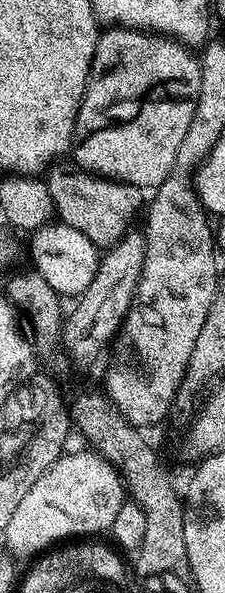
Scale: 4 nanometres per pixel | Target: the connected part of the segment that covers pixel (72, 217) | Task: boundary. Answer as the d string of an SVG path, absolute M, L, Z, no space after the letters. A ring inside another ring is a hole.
M55 162L50 165L44 179L48 194L52 194L54 216L91 240L99 250L111 248L131 231L134 215L143 207L143 189L123 184L121 180L110 180L106 176L96 176L78 167L73 162Z

